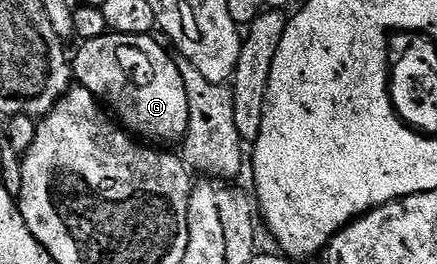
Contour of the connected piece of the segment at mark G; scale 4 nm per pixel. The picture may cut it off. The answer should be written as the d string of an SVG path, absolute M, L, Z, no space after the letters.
M109 32L99 38L84 41L80 45L81 49L71 56L73 80L80 87L91 90L93 96L108 105L112 115L134 137L149 142L181 142L185 139L189 125L183 74L179 74L176 59L172 55L169 57L170 49L160 39L153 39L152 35L128 36Z

